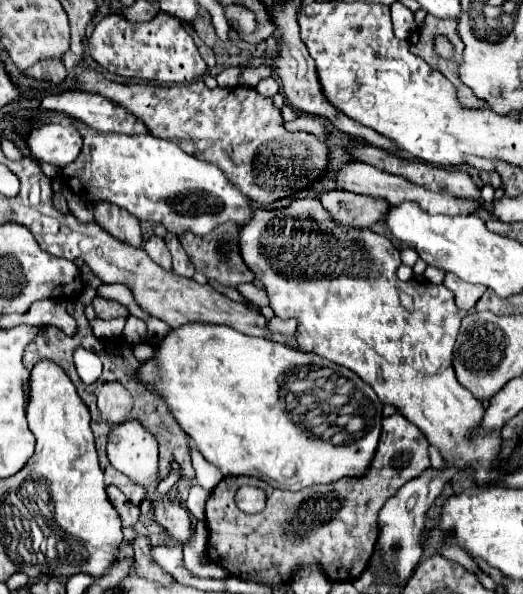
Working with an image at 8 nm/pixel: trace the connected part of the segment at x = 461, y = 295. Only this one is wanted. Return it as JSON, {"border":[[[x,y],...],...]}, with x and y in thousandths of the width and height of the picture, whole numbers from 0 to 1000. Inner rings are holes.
{"border":[[[864,458],[853,461],[849,481],[868,492],[868,498],[872,498],[872,515],[876,515],[880,522],[895,522],[895,525],[910,515],[910,508],[918,505],[922,492],[929,488],[929,485],[918,481],[918,478],[895,478],[895,475],[880,471],[880,468],[876,468],[872,461],[864,461]]]}

